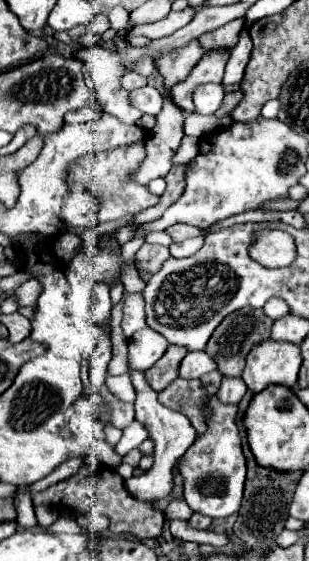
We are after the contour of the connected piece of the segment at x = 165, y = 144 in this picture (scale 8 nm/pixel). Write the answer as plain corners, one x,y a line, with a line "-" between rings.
167,93
163,99
163,109
157,115
157,125
151,131
153,139
147,139
147,157
141,163
139,173
135,173
135,179
141,185
147,185
151,179
167,175
167,171
173,167
171,159
183,139
185,115
167,101

